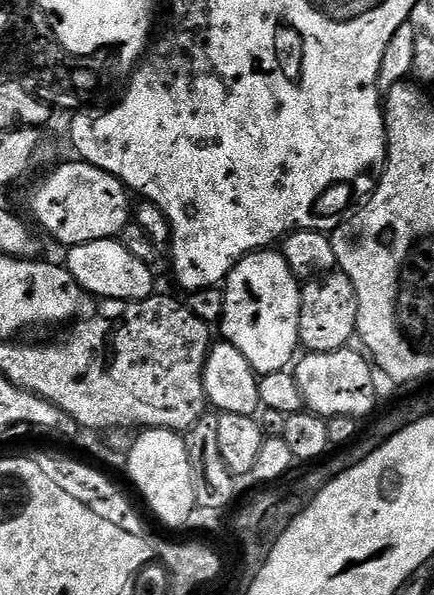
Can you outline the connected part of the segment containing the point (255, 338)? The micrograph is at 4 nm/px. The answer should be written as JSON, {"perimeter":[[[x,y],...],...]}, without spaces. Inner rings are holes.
{"perimeter":[[[260,249],[246,255],[225,280],[222,338],[233,344],[259,375],[290,368],[296,358],[295,347],[297,351],[300,346],[300,290],[300,280],[275,249]]]}

